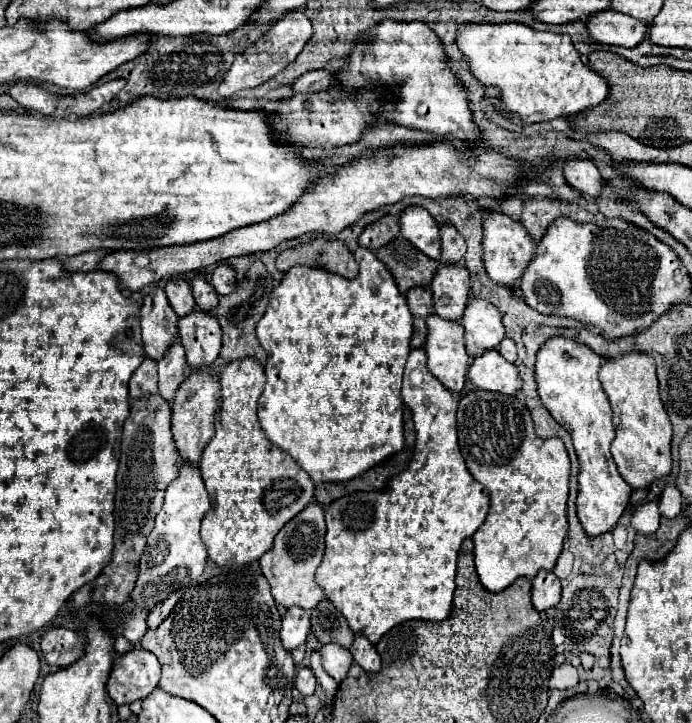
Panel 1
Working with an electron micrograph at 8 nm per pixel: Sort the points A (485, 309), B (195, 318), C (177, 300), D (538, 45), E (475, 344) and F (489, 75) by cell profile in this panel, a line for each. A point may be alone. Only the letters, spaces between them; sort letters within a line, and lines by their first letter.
A E
B
C
D F

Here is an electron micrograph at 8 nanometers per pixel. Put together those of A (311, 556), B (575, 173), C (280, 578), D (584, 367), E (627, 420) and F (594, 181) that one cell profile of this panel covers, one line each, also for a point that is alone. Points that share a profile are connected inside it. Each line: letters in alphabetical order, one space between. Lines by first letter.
A C
B F
D
E

